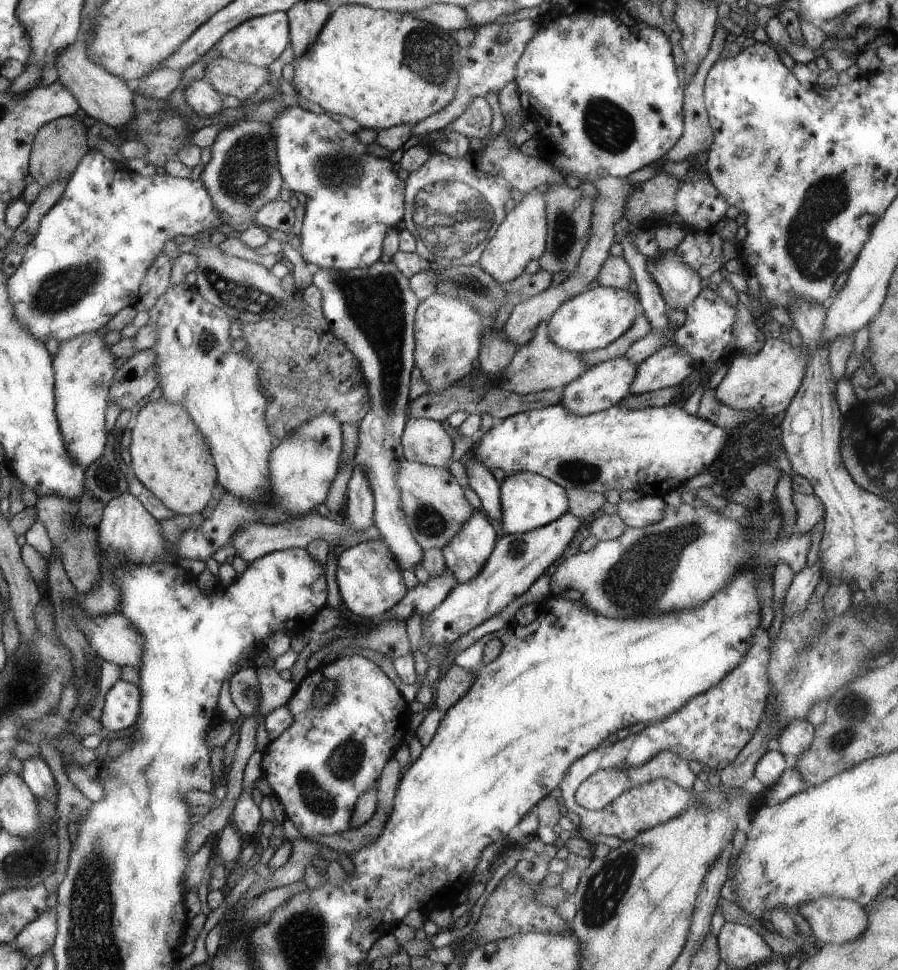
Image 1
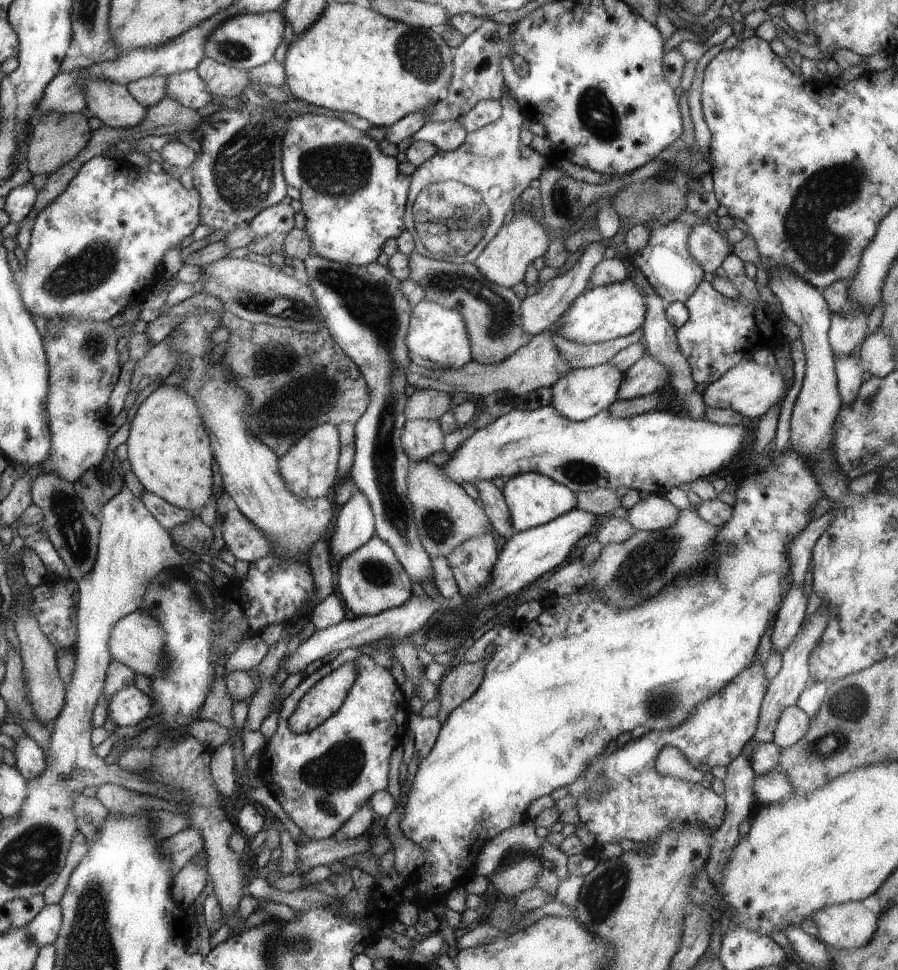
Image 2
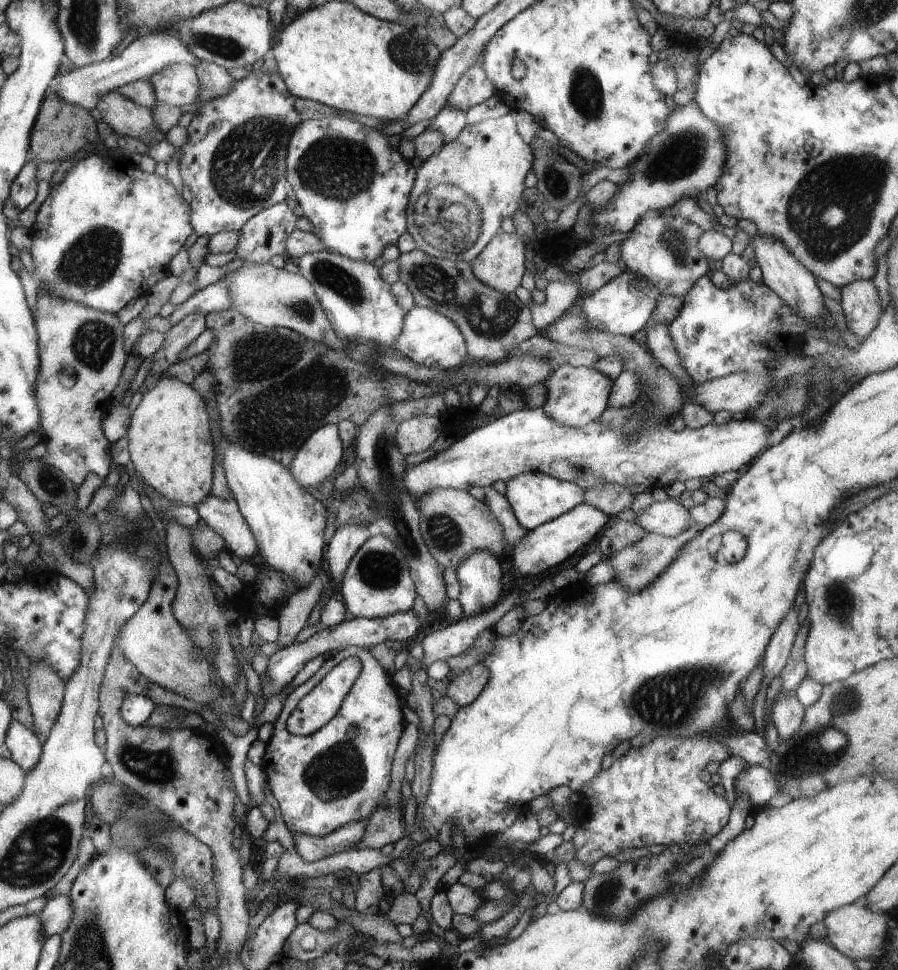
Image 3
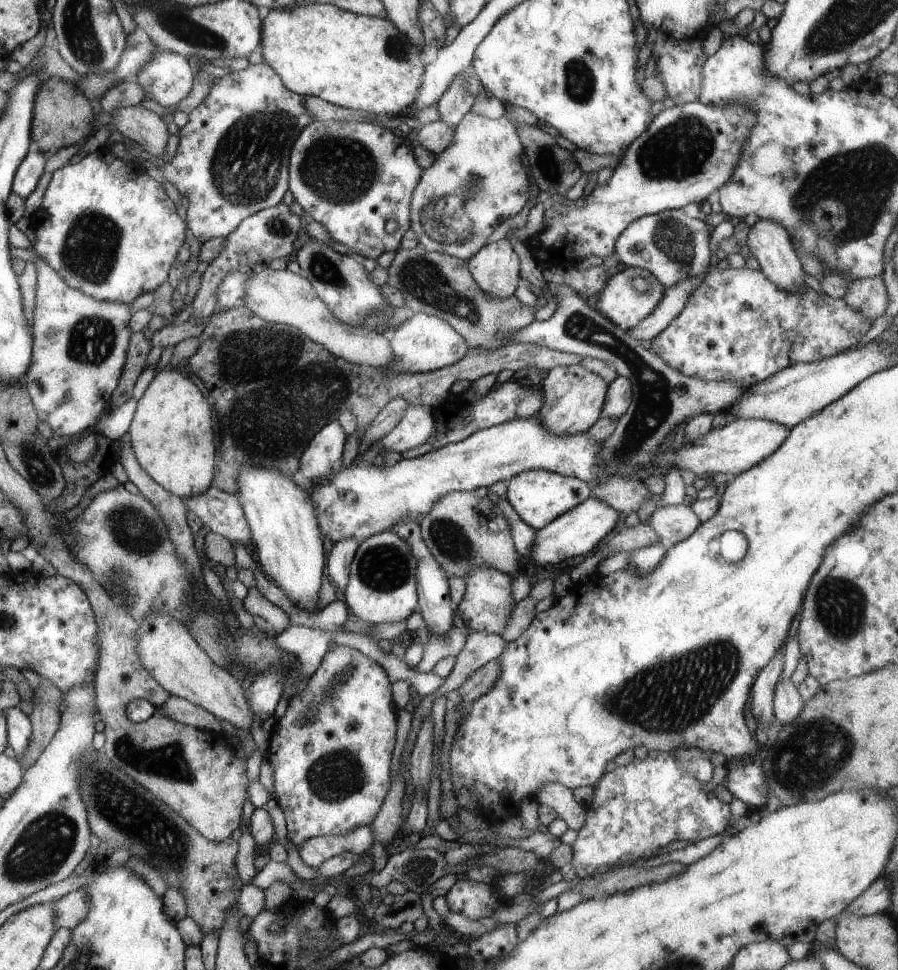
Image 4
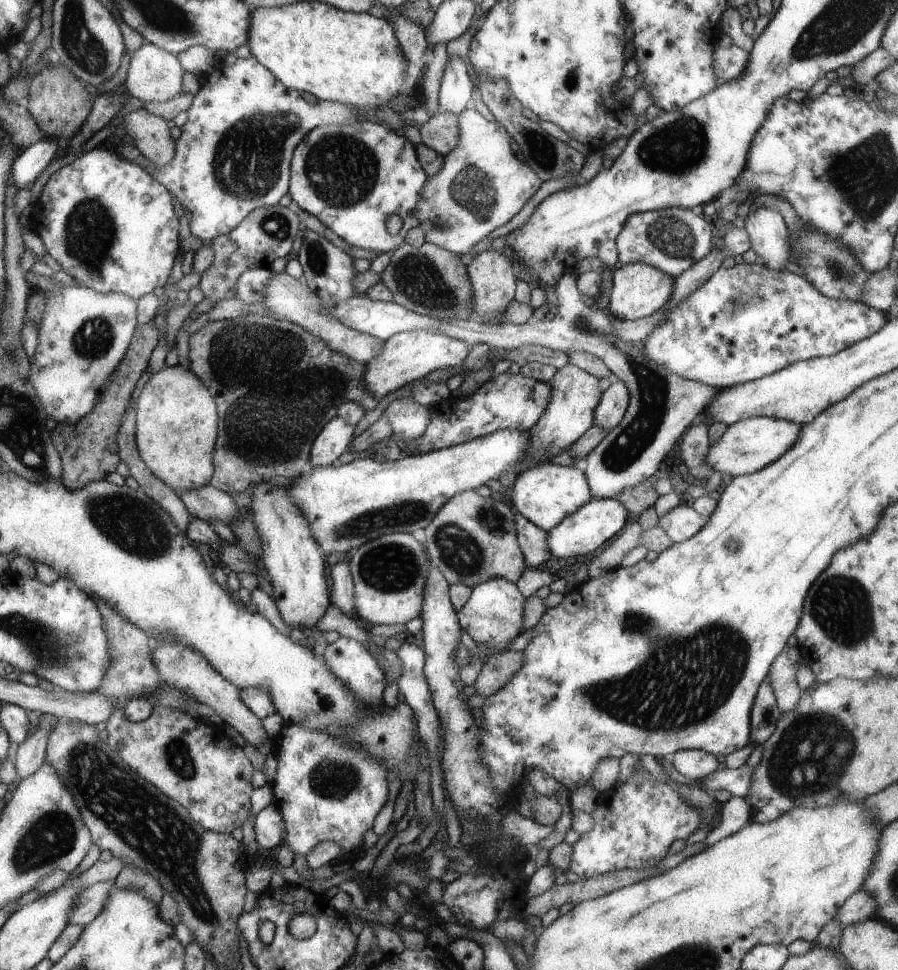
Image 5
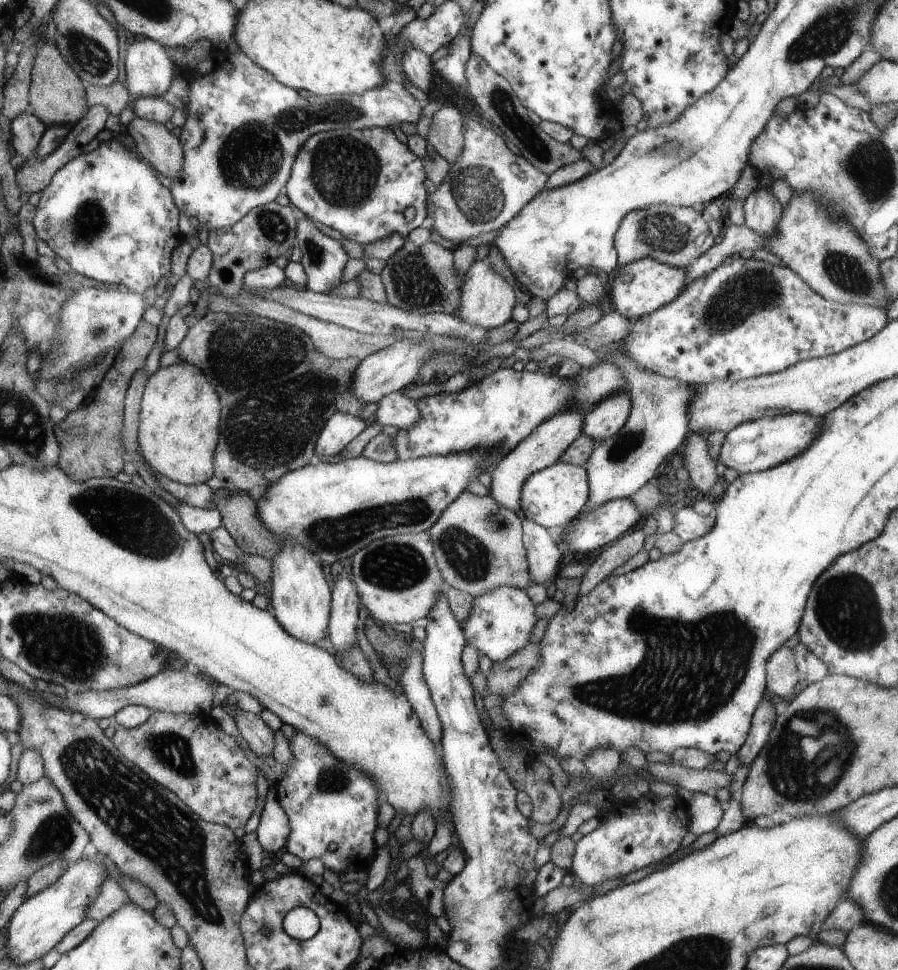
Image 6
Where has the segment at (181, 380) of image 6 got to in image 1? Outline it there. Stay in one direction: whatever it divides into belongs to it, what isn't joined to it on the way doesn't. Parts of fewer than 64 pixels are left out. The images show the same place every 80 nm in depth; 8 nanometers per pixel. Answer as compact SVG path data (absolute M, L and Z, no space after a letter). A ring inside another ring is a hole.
M164 398L148 402L131 423L130 464L142 485L177 515L202 513L212 498L216 470L211 448L182 404L170 404Z

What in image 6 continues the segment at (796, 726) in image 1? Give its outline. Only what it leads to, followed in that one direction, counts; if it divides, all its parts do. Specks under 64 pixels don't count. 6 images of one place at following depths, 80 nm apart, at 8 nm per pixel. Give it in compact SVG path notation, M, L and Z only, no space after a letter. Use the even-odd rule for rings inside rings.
M780 646L768 658L766 679L768 693L772 692L772 694L784 698L784 703L792 702L794 688L799 682L799 677L794 652L788 646Z

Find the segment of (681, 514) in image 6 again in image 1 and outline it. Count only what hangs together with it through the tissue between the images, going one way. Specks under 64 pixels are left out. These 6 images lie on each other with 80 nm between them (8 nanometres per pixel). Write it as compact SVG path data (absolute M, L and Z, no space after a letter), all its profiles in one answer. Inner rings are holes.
M642 495L638 500L629 502L620 499L617 506L617 516L627 526L644 529L648 524L654 524L664 516L666 503L662 497L655 495Z

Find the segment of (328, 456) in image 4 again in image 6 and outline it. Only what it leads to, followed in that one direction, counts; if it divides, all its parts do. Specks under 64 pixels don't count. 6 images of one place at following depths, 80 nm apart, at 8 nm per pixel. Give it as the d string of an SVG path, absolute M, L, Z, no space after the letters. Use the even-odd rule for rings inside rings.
M336 412L324 424L324 430L314 444L315 454L318 456L334 456L340 454L344 448L352 443L367 428L366 422L359 416Z

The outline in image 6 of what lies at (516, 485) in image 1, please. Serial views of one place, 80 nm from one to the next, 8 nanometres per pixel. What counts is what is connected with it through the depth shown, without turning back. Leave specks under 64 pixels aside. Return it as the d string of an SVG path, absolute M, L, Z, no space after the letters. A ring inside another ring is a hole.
M559 461L528 476L524 482L523 492L520 492L521 517L532 520L535 524L550 530L554 536L558 536L568 522L572 522L580 512L583 512L588 504L589 495L586 470Z

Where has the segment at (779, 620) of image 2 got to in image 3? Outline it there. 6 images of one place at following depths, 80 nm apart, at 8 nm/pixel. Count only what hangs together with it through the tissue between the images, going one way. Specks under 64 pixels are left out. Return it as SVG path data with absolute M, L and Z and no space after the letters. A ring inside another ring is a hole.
M794 607L785 615L780 626L774 631L770 644L764 654L764 677L774 679L782 672L786 662L791 659L791 652L796 642L796 632L798 630L798 615Z

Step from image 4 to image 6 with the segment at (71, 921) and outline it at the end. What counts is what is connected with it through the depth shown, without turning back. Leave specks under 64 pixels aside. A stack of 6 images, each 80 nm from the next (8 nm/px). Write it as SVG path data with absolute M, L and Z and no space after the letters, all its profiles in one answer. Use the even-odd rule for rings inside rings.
M104 880L104 884L100 886L98 896L94 898L92 906L88 908L86 919L88 920L104 920L106 916L114 914L122 904L128 902L127 893L114 880Z

